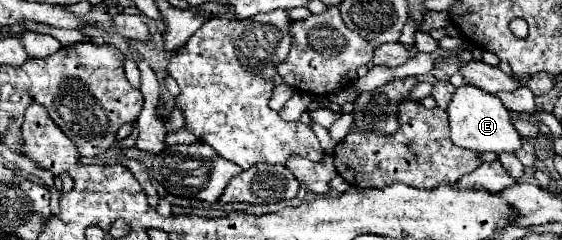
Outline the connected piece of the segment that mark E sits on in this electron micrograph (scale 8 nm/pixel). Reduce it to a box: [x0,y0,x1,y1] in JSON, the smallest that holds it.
[447,84,523,154]

